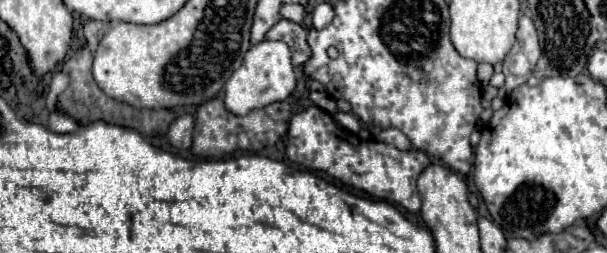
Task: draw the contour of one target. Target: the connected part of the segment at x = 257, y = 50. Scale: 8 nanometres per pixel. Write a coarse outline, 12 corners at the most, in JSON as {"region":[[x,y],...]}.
{"region":[[250,46],[226,82],[226,108],[244,116],[296,90],[290,48]]}

